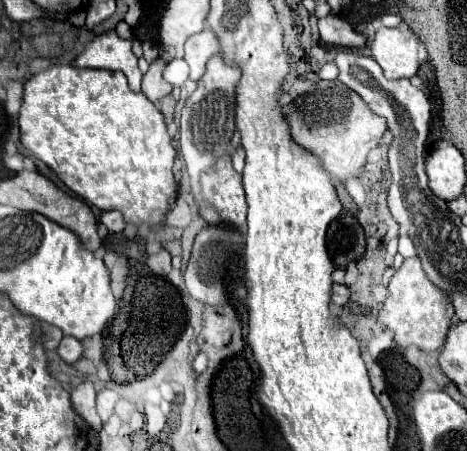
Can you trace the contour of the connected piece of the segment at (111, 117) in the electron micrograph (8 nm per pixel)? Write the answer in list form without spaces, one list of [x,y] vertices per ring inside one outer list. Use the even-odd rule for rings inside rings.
[[[55,62],[47,70],[33,74],[25,82],[23,104],[19,112],[21,144],[41,162],[45,162],[65,186],[99,210],[123,210],[125,222],[163,224],[169,196],[175,192],[173,162],[175,148],[167,134],[163,114],[145,94],[133,92],[121,72],[75,68],[71,62]]]

